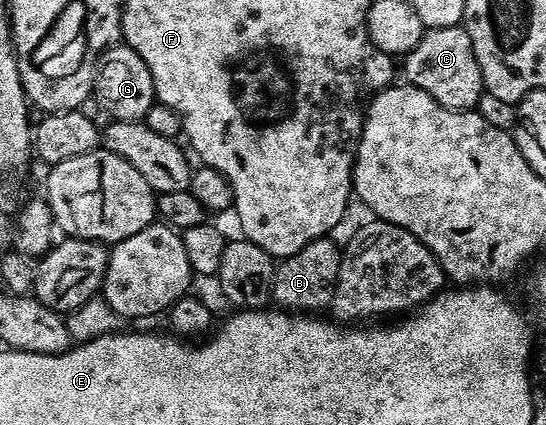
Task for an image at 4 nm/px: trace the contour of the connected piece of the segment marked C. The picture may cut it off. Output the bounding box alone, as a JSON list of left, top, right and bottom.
[403,26,483,111]

